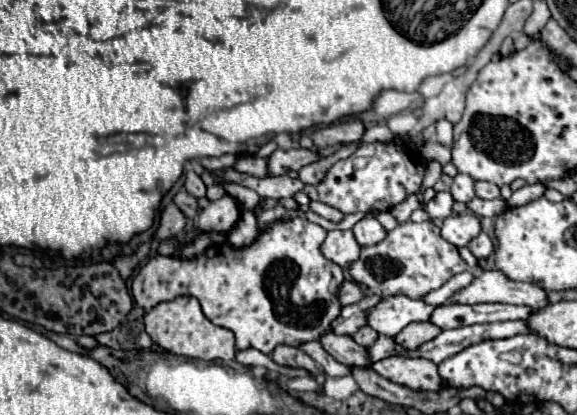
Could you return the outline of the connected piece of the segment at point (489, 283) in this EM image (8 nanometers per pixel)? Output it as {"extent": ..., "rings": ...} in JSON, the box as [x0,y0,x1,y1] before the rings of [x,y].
{"extent":[450,270,548,308],"rings":[[[490,270],[482,272],[466,288],[458,290],[450,302],[460,304],[480,304],[480,302],[504,302],[504,304],[522,304],[530,308],[544,308],[548,296],[540,286],[526,282],[512,282],[502,272]]]}

